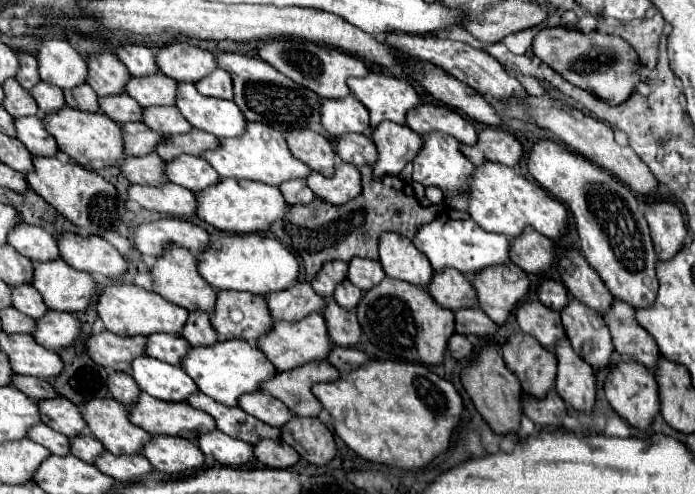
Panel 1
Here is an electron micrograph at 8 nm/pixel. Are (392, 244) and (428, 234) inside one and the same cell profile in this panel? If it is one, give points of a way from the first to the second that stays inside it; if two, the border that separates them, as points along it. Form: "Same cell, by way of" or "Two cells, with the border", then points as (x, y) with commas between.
Two cells, with the border (412, 240), (415, 247), (420, 252), (423, 252), (424, 256), (427, 256), (432, 268), (436, 272)

